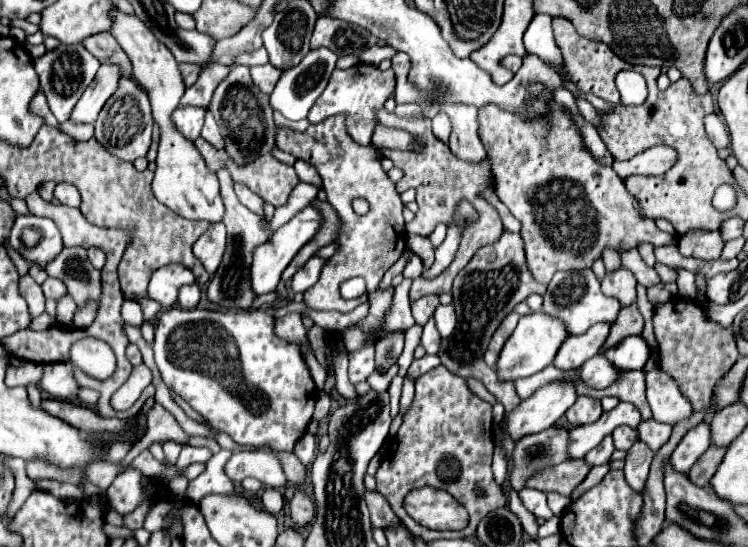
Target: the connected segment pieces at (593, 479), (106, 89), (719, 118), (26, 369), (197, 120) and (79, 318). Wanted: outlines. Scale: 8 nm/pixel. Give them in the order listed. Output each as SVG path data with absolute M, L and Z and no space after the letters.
M594 466L590 472L588 472L588 476L584 478L584 482L572 492L572 496L570 496L570 500L572 502L576 502L586 490L590 490L592 486L596 486L598 482L602 482L602 478L608 474L608 466Z
M102 64L92 84L86 88L82 98L74 108L74 122L94 122L106 104L106 100L116 92L118 82L122 78L122 70L114 64Z
M711 113L705 117L704 123L706 133L710 140L714 142L714 146L726 148L728 142L730 142L730 136L723 116L718 113Z
M22 364L22 366L10 366L6 372L6 384L8 386L30 386L36 384L42 376L42 370L38 364Z
M180 106L174 110L174 124L188 140L196 140L204 126L206 108L202 106Z
M88 302L84 308L76 308L74 318L72 318L72 324L74 324L76 328L88 328L88 326L94 322L96 314L98 314L96 302Z

